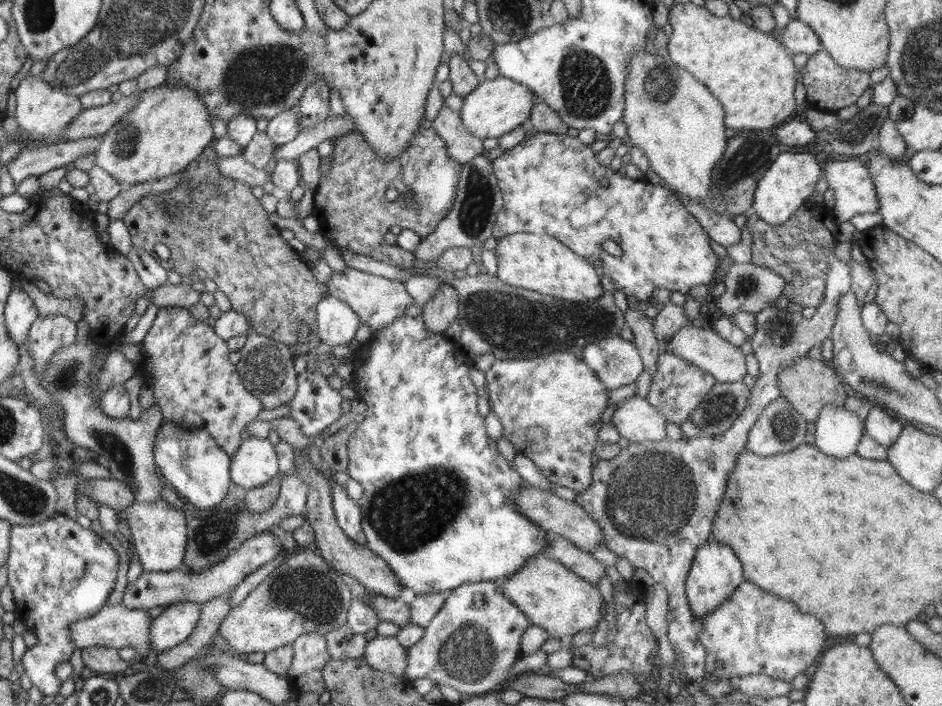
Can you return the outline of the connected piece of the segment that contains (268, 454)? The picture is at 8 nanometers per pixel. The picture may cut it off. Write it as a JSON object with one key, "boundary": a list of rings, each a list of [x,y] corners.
{"boundary":[[[248,437],[231,456],[231,481],[248,490],[280,475],[275,446],[268,439]]]}

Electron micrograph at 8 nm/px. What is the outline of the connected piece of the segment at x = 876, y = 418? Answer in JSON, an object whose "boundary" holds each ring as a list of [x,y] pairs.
{"boundary":[[[872,406],[863,422],[865,434],[873,438],[878,444],[889,448],[898,438],[905,422],[899,420],[881,407]]]}

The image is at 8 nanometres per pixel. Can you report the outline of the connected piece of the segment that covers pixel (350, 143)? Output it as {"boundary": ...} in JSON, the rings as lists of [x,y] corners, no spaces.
{"boundary":[[[420,128],[413,137],[410,146],[404,150],[404,154],[388,162],[378,160],[376,152],[360,132],[348,133],[334,142],[332,164],[325,177],[321,174],[317,189],[313,193],[314,204],[311,212],[318,217],[319,232],[324,238],[338,247],[366,256],[372,256],[372,244],[374,244],[376,260],[402,268],[413,266],[415,257],[397,244],[386,244],[384,236],[387,232],[404,230],[404,228],[413,230],[422,239],[428,236],[453,207],[462,168],[461,163],[448,156],[444,140],[434,129]]]}

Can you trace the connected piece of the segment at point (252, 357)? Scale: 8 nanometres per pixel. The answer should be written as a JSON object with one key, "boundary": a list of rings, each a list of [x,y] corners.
{"boundary":[[[250,332],[240,352],[240,361],[235,364],[240,380],[248,392],[260,399],[264,409],[278,408],[294,398],[298,376],[295,371],[296,356],[285,344]]]}

